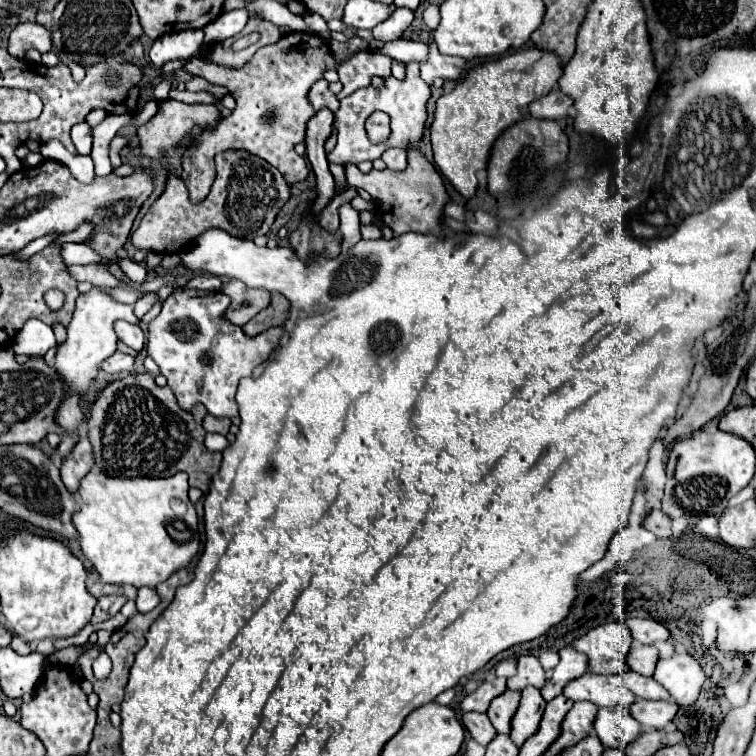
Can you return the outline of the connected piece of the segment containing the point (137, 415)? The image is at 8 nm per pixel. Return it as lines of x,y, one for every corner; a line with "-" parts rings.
131,374
121,380
115,380
99,392
95,406
91,408
89,440
91,440
93,452
95,452
97,468
109,476
121,476
121,478
135,478
135,476
167,478
177,472
187,472
189,486
199,488
201,492
207,492
211,476
219,472
221,452
213,454
203,444
205,430
201,426
201,420
205,418
205,414
207,414
207,410
203,404
195,404
189,412
181,410
171,388
157,386
151,374

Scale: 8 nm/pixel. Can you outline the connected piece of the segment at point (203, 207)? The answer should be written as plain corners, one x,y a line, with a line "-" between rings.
243,150
217,154
215,164
217,178
211,186
209,198
199,204
191,204
181,178
171,176
165,192
143,216
139,228
131,234
131,244
139,250
151,250
157,254
181,254
197,240
199,234
209,228
219,228
245,240
265,236
271,230
275,216
289,200
289,184
285,182
283,174
269,162
263,162
261,158
255,158

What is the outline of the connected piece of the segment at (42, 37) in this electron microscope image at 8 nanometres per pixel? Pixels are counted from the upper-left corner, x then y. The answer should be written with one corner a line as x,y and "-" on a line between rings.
25,22
25,24
19,24
11,36
9,36
9,52
15,56
15,58
23,58
27,50
39,50
41,54
49,52
53,48
53,42
51,42
51,34
45,26
37,24
37,22

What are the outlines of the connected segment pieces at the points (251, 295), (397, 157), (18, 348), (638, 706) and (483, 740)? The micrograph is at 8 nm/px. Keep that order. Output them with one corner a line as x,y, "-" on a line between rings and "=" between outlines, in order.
223,280
221,292
231,298
231,304
223,314
223,318
227,318
227,322
235,326
247,324
271,300
271,294
267,290
247,288
239,280
=
403,148
385,150
381,158
387,164
387,168
391,170
405,170
405,166
407,166
407,152
=
29,320
23,330
15,336
15,342
11,344
15,354
45,354
51,346
55,346
55,334
51,326
43,324
41,320
=
637,700
629,712
633,714
635,720
639,720
645,728
651,730
661,730
665,728
675,714
679,712
679,706
673,702
651,702
651,700
=
465,712
463,714
463,724
465,728
469,730
471,738
481,744
481,746
487,746
493,738
495,738
495,730
493,730
493,724
489,722
489,718
485,714
475,714
475,712

